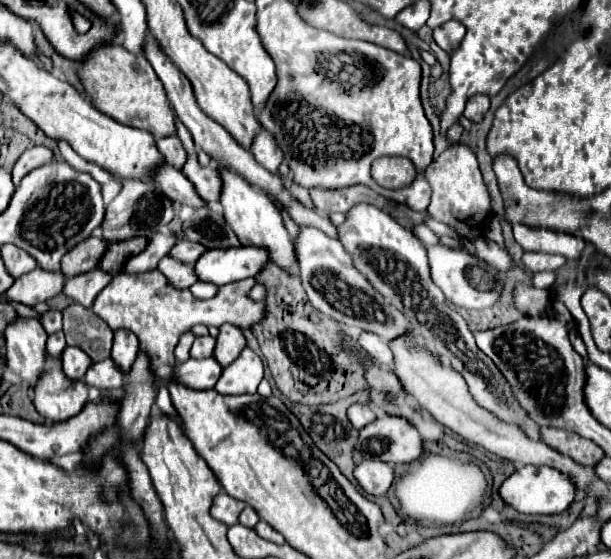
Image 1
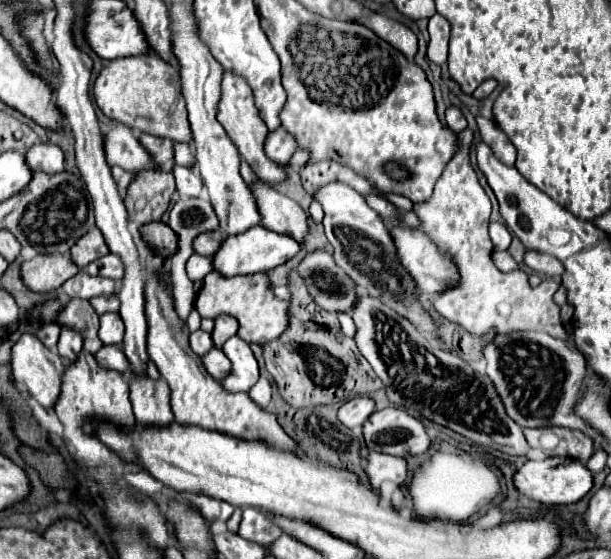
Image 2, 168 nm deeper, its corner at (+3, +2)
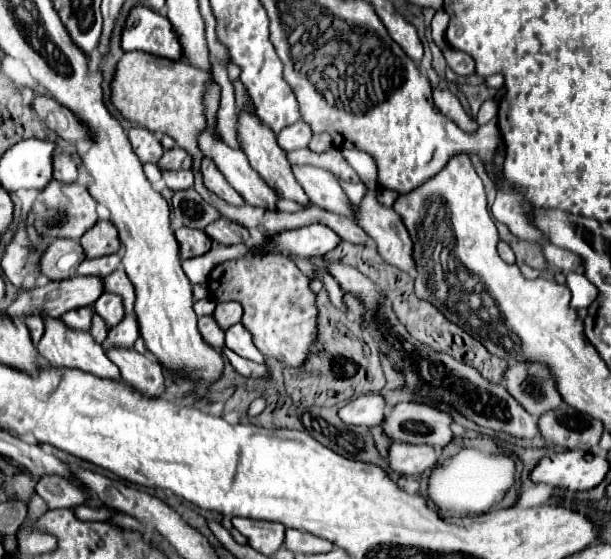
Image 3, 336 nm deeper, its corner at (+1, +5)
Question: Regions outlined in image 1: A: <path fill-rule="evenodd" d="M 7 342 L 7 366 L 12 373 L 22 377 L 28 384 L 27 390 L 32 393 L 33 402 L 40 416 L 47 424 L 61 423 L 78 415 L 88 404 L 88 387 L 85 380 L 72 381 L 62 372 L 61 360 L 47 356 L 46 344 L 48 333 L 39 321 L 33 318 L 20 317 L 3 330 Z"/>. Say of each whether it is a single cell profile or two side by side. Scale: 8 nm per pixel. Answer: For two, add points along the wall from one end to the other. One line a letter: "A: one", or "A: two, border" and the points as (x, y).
A: two, border (47, 356), (44, 370), (32, 388), (32, 392)

